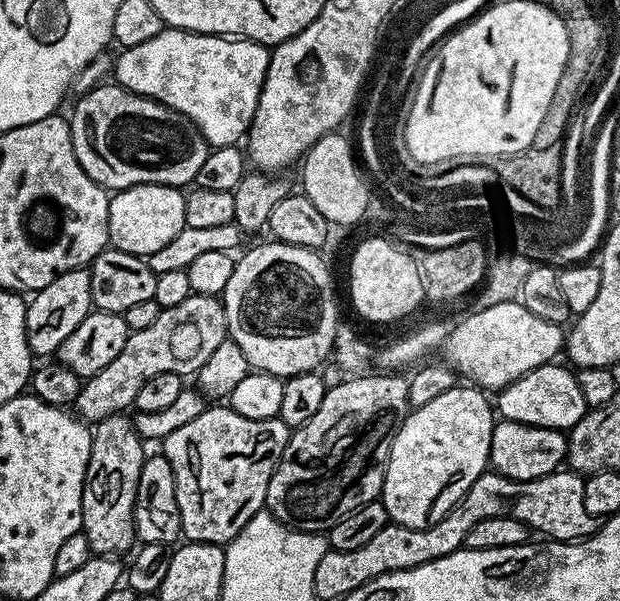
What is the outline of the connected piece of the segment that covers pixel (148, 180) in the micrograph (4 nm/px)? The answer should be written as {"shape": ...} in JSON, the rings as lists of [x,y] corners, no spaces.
{"shape":[[[102,83],[76,99],[73,117],[68,118],[75,159],[105,190],[136,185],[185,187],[196,182],[211,147],[191,119],[116,83]]]}

